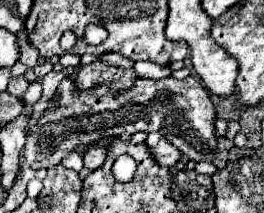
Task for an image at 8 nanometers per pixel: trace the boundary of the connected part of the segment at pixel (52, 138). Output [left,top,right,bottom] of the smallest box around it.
[21,76,217,174]

